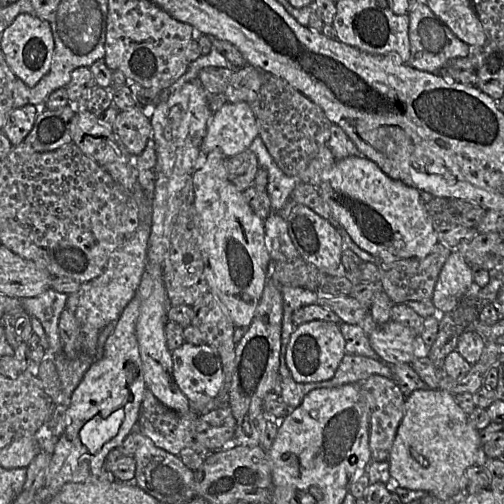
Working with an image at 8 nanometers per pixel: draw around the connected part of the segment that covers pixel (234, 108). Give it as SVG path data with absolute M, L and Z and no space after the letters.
M247 102L226 103L215 112L207 126L200 149L203 156L219 149L231 158L247 149L259 136L254 113Z

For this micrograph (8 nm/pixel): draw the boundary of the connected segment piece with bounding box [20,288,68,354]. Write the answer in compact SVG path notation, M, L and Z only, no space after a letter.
M48 288L36 297L20 298L22 309L36 317L44 328L52 354L61 354L62 343L59 335L59 317L66 307L68 294Z

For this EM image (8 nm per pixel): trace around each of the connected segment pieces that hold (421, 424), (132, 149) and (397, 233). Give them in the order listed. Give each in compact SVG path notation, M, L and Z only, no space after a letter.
M440 389L415 390L405 399L403 418L387 459L390 476L401 488L425 491L440 500L465 492L466 471L479 459L478 432L470 424L468 415L456 403L453 394Z
M135 105L129 110L119 111L113 132L132 156L138 156L152 134L152 127L141 106Z
M363 155L337 160L324 173L318 190L333 217L355 244L374 257L386 262L425 258L438 243L420 191L390 178Z

